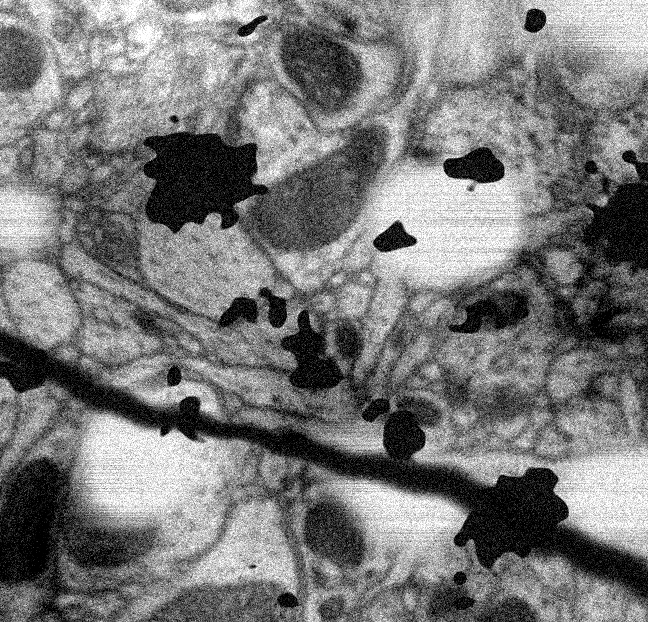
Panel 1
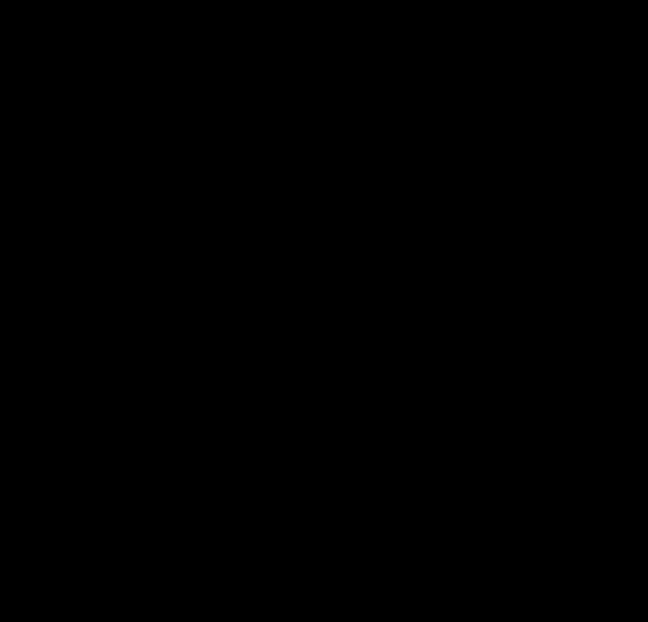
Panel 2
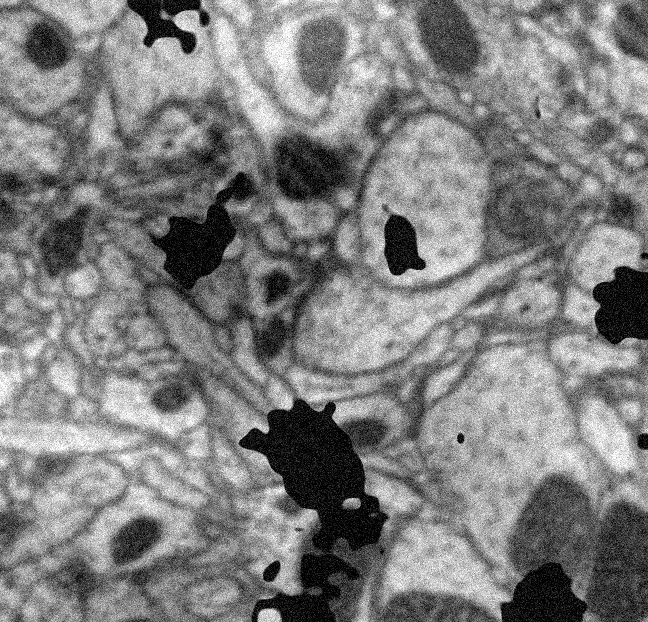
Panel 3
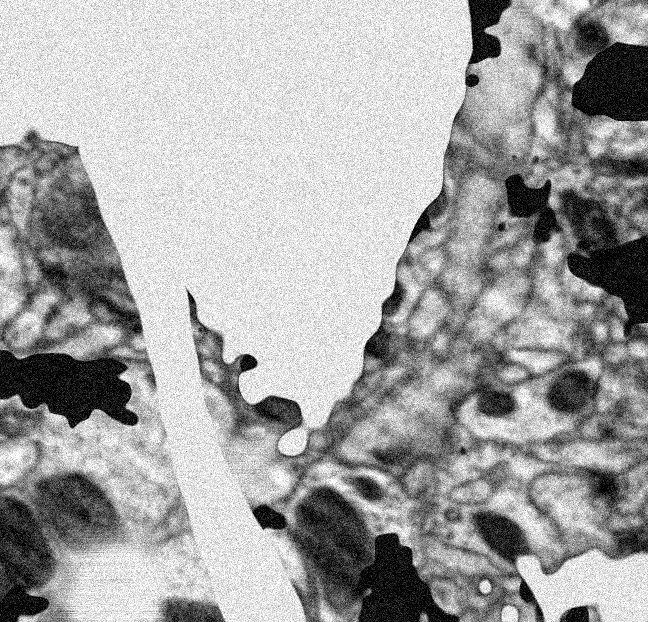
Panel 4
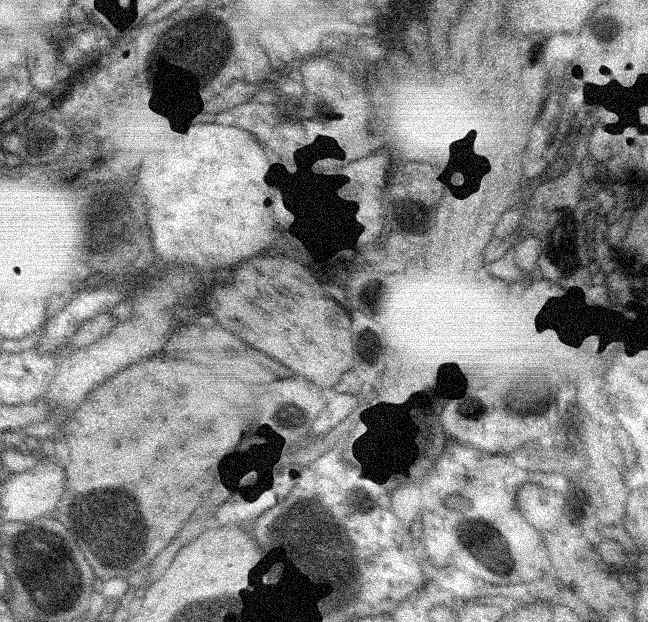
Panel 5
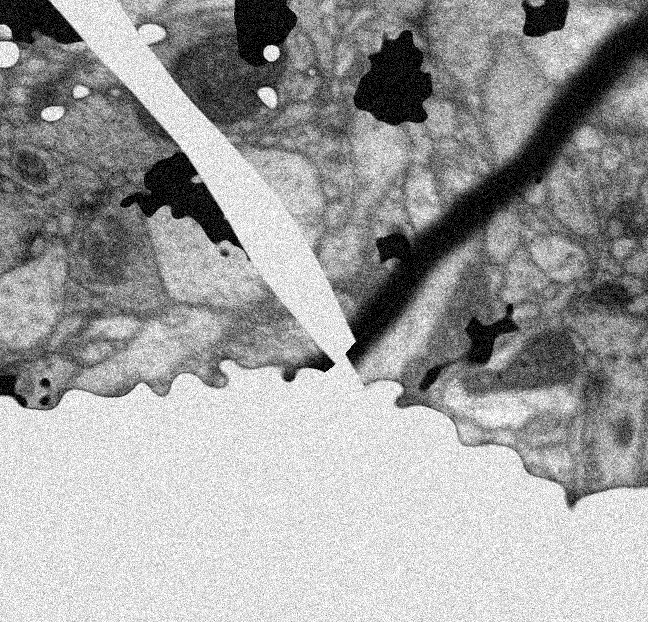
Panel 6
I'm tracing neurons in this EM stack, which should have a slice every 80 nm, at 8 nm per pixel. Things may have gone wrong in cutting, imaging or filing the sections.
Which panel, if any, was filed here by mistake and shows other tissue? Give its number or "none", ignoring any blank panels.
none

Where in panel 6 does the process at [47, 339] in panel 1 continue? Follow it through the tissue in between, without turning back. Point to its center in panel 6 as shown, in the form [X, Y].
[26, 301]

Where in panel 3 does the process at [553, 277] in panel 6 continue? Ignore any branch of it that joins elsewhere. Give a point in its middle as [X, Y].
[82, 284]

